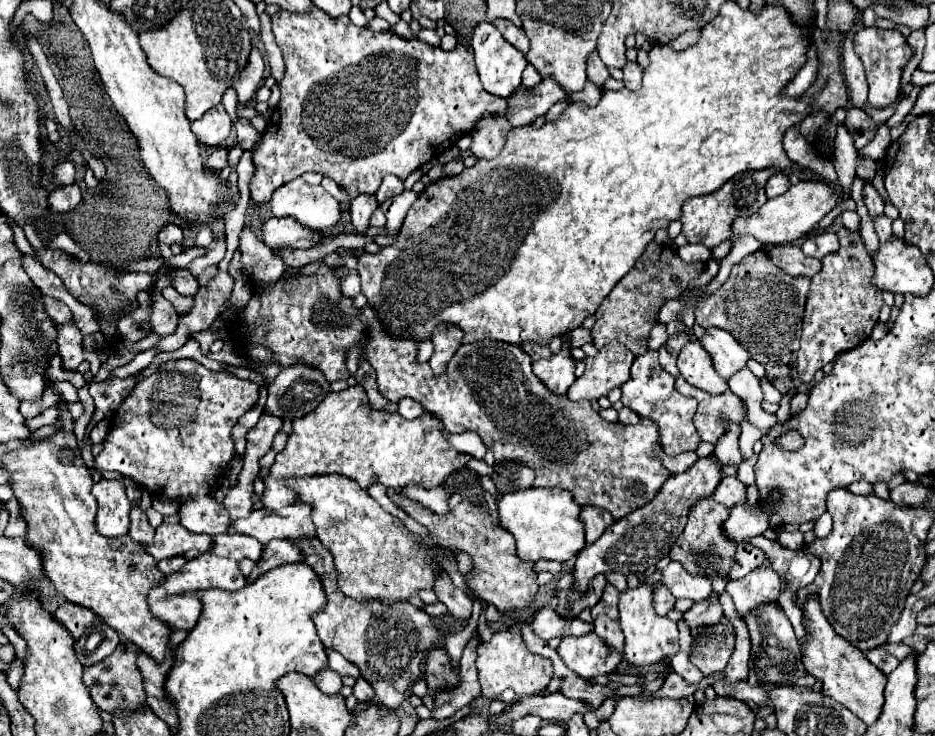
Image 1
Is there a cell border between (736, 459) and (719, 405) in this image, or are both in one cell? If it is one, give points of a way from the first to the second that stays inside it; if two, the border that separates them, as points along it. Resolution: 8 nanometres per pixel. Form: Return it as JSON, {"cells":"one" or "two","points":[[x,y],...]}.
{"cells":"two","points":[[716,444],[721,439],[721,436],[725,435],[725,424],[723,422],[723,418],[731,419],[733,422],[740,424]]}

